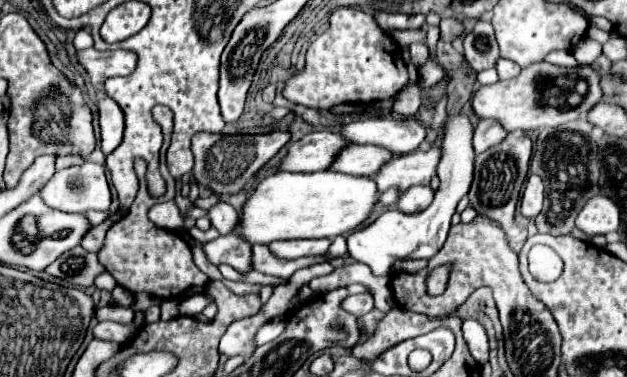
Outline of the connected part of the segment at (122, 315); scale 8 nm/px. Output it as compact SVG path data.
M101 307L95 311L95 317L99 321L119 321L119 323L131 323L133 321L133 309L131 307Z

